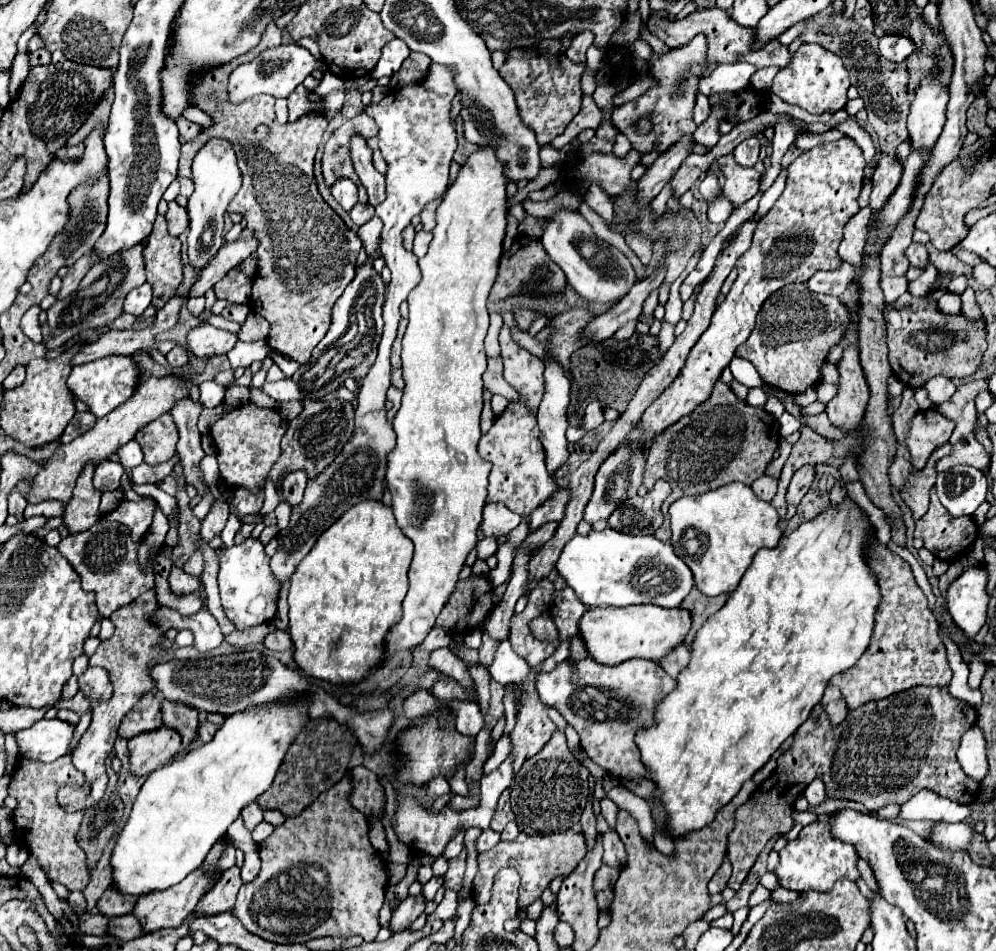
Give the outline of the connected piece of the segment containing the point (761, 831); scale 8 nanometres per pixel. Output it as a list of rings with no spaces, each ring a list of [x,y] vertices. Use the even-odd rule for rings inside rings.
[[[926,686],[910,688],[890,698],[850,710],[848,718],[838,726],[832,726],[828,722],[822,704],[816,704],[810,712],[810,718],[794,734],[792,748],[778,758],[776,772],[762,786],[758,786],[754,796],[736,812],[738,814],[736,828],[730,834],[728,852],[726,852],[732,864],[732,876],[728,880],[728,886],[738,892],[752,864],[756,862],[758,854],[764,850],[766,842],[776,834],[788,832],[794,826],[794,818],[792,818],[794,802],[798,800],[798,796],[804,794],[804,788],[814,778],[820,778],[824,782],[826,794],[830,798],[860,802],[866,806],[870,814],[874,814],[886,804],[906,804],[920,790],[932,790],[938,796],[954,800],[958,804],[972,804],[978,798],[980,786],[976,780],[968,780],[968,776],[964,774],[964,770],[956,760],[956,750],[960,746],[962,734],[974,724],[976,724],[976,708],[950,696],[948,688],[926,688]]]

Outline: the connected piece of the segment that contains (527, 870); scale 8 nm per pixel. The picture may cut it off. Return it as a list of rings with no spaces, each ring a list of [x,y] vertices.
[[[569,828],[566,832],[550,834],[550,836],[528,836],[524,832],[518,834],[516,840],[504,842],[500,840],[492,850],[478,854],[478,874],[472,882],[472,898],[476,904],[486,904],[490,898],[490,888],[494,874],[504,868],[516,868],[520,874],[520,896],[518,896],[518,908],[528,908],[534,900],[542,896],[542,892],[548,888],[548,884],[558,876],[568,876],[574,872],[578,862],[586,856],[586,842],[582,836],[581,828]]]

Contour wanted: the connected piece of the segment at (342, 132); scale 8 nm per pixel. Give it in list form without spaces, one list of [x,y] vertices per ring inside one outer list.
[[[358,114],[356,118],[342,124],[330,136],[330,140],[324,146],[324,156],[322,156],[322,176],[324,176],[324,182],[328,188],[332,188],[336,178],[350,178],[358,186],[360,202],[368,200],[366,190],[362,188],[358,174],[354,172],[352,160],[350,160],[350,136],[360,134],[364,138],[372,138],[378,134],[378,128],[376,130],[374,128],[376,128],[376,122],[372,122],[366,114]]]

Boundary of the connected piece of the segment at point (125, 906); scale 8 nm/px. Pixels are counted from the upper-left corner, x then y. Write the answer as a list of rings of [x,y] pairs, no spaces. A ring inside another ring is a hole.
[[[108,888],[102,898],[98,900],[96,908],[100,914],[108,916],[108,918],[114,918],[114,916],[122,916],[122,914],[130,914],[132,908],[136,904],[136,898],[134,896],[124,896],[120,892],[116,892],[114,888]]]

